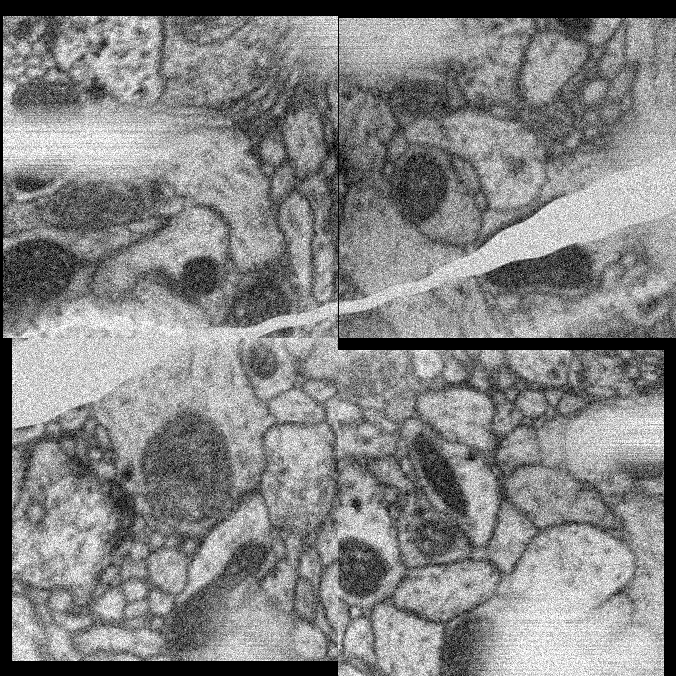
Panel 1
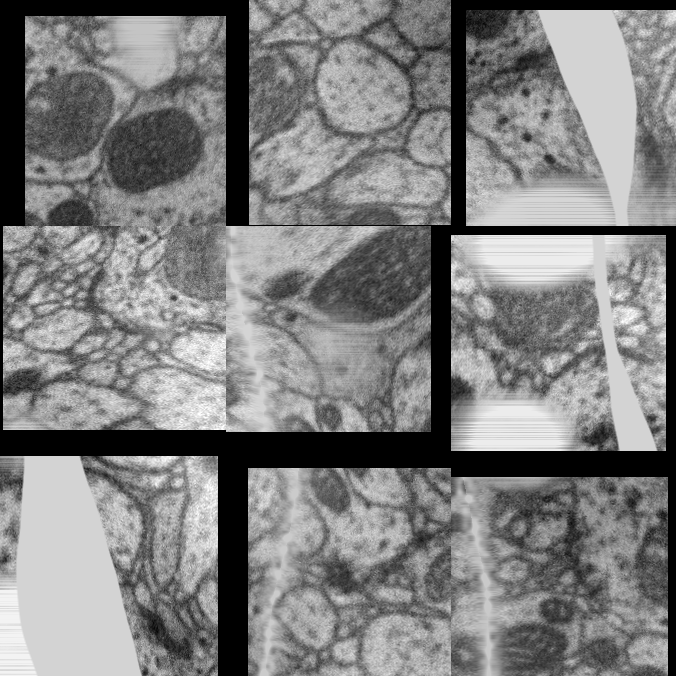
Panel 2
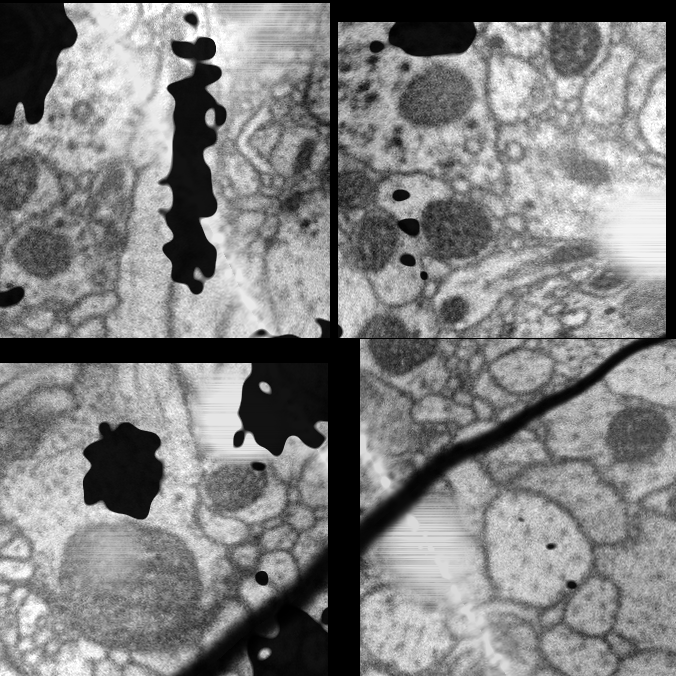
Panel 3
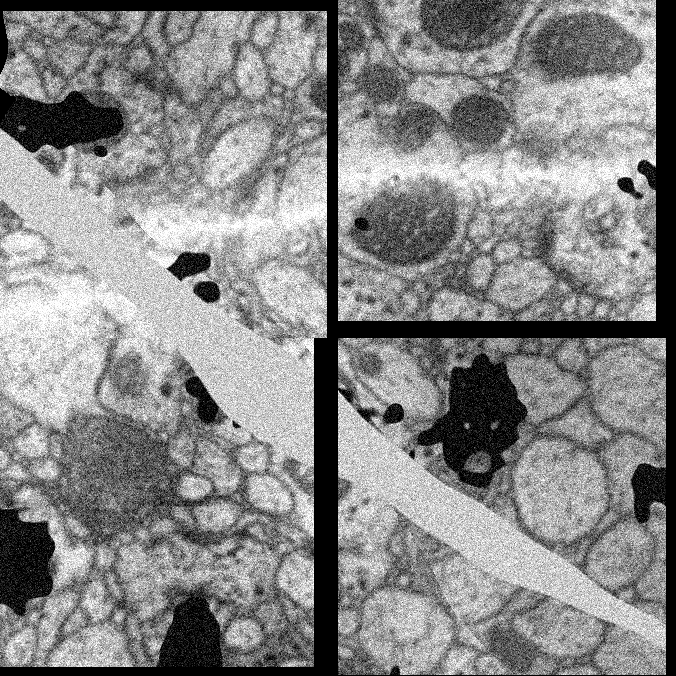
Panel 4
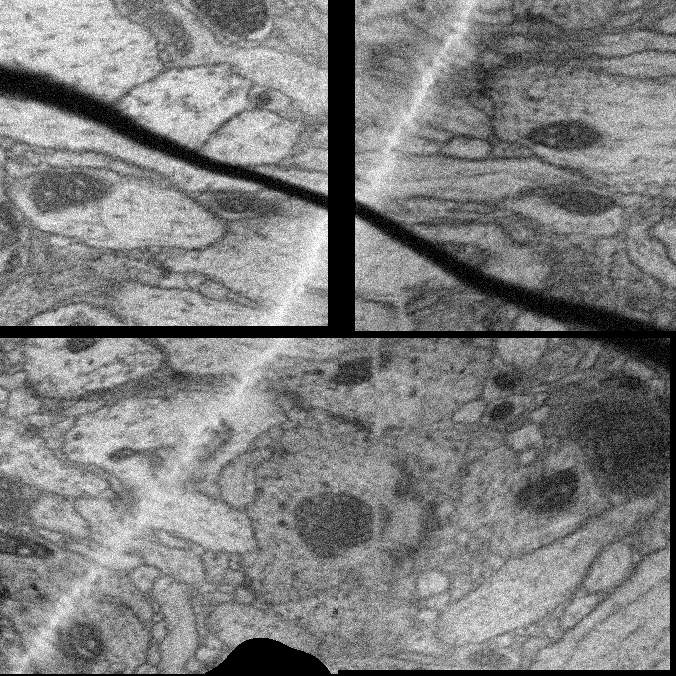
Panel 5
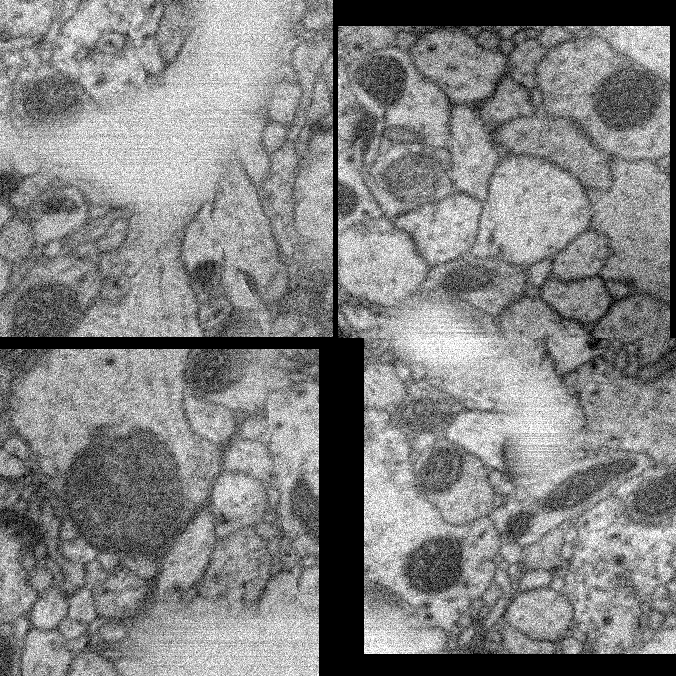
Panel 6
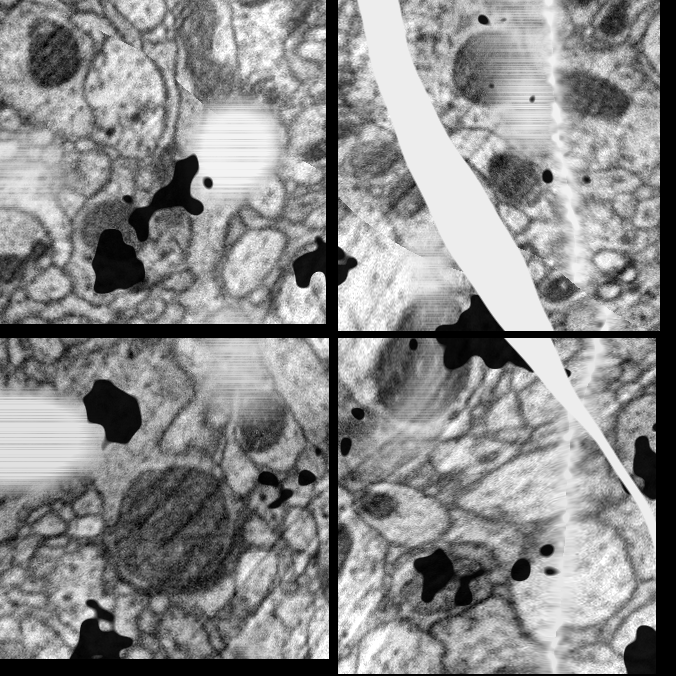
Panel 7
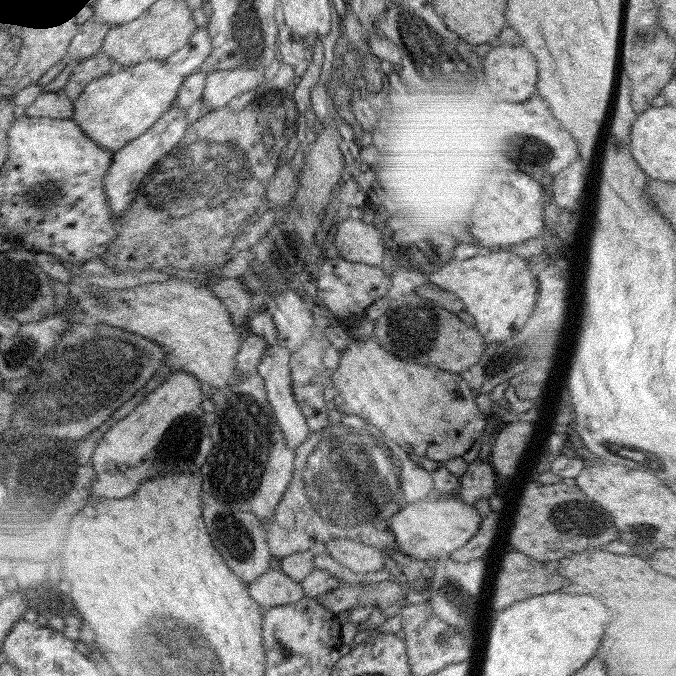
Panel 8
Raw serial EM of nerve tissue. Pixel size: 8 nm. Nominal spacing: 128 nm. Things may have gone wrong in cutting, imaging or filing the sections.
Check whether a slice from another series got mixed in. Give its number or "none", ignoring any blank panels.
5

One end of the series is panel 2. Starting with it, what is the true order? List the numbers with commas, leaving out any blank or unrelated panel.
2, 4, 7, 3, 6, 1, 8

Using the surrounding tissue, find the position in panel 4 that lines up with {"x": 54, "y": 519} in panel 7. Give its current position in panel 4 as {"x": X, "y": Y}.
{"x": 3, "y": 461}

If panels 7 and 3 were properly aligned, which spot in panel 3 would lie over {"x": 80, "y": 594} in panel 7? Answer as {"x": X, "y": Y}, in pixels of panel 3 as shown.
{"x": 29, "y": 641}

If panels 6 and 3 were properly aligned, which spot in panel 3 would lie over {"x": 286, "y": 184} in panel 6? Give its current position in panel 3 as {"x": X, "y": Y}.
{"x": 269, "y": 277}

